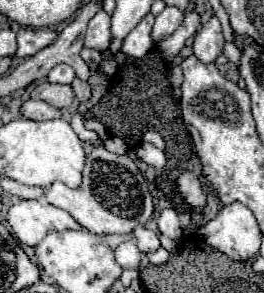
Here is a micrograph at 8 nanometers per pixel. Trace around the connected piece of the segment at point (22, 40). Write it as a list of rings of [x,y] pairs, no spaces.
[[[23,28],[17,32],[17,52],[18,58],[35,56],[39,50],[47,48],[53,40],[57,38],[57,32],[53,30],[33,30],[33,28]]]

